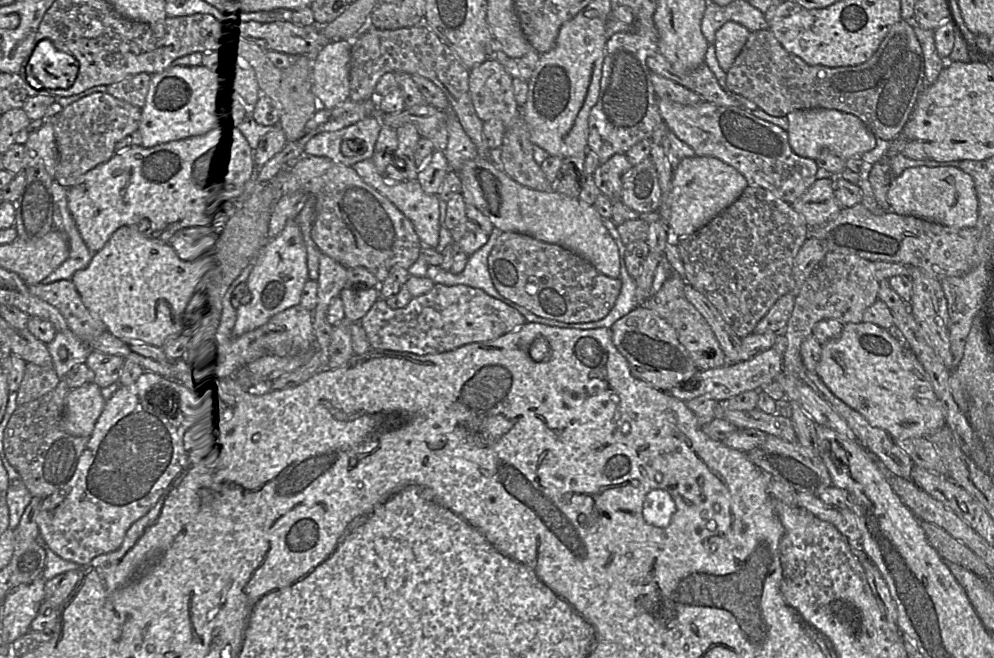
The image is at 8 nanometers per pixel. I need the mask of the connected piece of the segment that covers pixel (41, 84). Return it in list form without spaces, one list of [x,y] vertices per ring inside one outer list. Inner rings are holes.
[[[47,39],[38,42],[21,72],[26,82],[36,90],[68,89],[78,74],[76,59],[57,49]]]

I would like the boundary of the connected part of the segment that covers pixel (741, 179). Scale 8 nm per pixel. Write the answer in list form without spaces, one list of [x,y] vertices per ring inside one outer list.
[[[694,156],[684,158],[673,171],[672,187],[668,198],[664,204],[660,204],[657,210],[661,215],[669,233],[675,238],[680,239],[693,234],[701,227],[709,223],[715,216],[732,205],[748,186],[746,178],[734,167],[715,157]]]

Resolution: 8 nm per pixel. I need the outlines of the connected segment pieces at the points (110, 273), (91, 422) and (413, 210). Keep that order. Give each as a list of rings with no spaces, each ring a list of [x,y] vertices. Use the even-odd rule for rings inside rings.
[[[121,226],[108,239],[84,269],[71,278],[84,305],[106,325],[107,332],[120,339],[161,347],[172,335],[181,332],[181,310],[204,275],[204,256],[183,259],[168,242],[148,238],[135,226]]]
[[[94,382],[71,389],[65,398],[62,429],[89,438],[105,403],[101,388]]]
[[[372,159],[360,161],[352,166],[364,182],[375,188],[389,199],[408,219],[411,220],[415,232],[423,246],[436,248],[439,243],[440,198],[436,194],[427,194],[417,180],[391,182],[386,180],[376,169]]]

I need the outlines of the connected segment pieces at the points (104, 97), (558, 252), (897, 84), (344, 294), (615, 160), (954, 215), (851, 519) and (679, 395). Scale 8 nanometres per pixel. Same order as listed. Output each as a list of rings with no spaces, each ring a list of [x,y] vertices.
[[[108,92],[92,93],[65,107],[53,123],[59,152],[54,180],[70,187],[87,171],[108,161],[115,153],[116,143],[139,129],[141,111]]]
[[[502,232],[488,256],[488,270],[497,291],[534,314],[568,323],[604,318],[620,294],[620,278],[599,272],[578,254],[518,232]]]
[[[907,20],[895,23],[873,56],[856,66],[826,67],[808,65],[787,52],[769,30],[750,32],[747,42],[727,73],[728,88],[758,105],[771,116],[785,117],[794,110],[835,109],[857,116],[866,127],[882,140],[891,141],[902,135],[919,94],[925,87],[925,61],[914,29]]]
[[[346,286],[339,294],[344,306],[345,318],[343,321],[359,322],[380,297],[378,287]]]
[[[615,154],[600,164],[592,177],[601,194],[606,195],[612,202],[621,200],[622,176],[632,166],[625,154]]]
[[[911,167],[896,176],[888,191],[890,210],[955,228],[975,227],[978,198],[972,177],[957,167]]]
[[[797,493],[797,505],[814,514],[821,520],[833,524],[849,542],[859,542],[861,532],[853,512],[824,503],[818,496]]]
[[[767,349],[754,357],[737,363],[727,363],[718,368],[698,370],[685,384],[672,388],[669,393],[677,399],[687,402],[698,396],[707,396],[718,402],[724,402],[744,391],[758,390],[775,380],[782,371],[783,355],[777,349]]]

